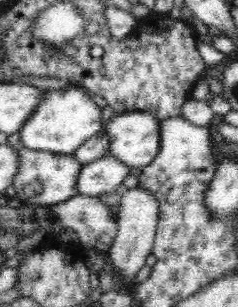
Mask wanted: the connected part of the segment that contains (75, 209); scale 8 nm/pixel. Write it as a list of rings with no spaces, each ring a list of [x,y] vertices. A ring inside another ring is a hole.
[[[76,195],[46,207],[51,210],[54,223],[76,231],[84,248],[105,252],[112,246],[116,238],[117,219],[112,217],[109,206],[97,197]]]

